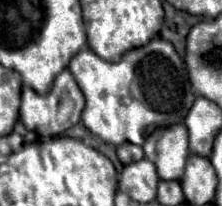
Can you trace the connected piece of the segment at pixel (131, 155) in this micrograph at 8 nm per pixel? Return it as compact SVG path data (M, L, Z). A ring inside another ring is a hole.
M123 143L117 147L117 157L123 165L129 165L129 163L135 163L139 159L143 159L143 149L139 145L133 145L133 143Z

